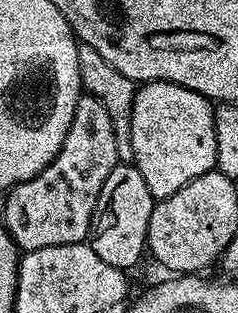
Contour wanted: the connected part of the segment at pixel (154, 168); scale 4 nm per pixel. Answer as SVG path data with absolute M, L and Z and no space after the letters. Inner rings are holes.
M148 81L137 86L131 113L131 141L134 159L132 164L152 191L155 201L176 195L180 187L192 183L200 175L211 172L216 166L216 131L214 130L214 105L209 97L171 81Z

